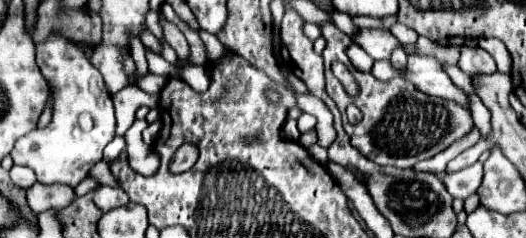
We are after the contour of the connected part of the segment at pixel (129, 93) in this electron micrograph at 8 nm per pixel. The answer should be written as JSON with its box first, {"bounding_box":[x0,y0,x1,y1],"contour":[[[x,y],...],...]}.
{"bounding_box":[112,85,158,137],"contour":[[[132,85],[118,91],[112,97],[112,101],[116,107],[116,135],[120,135],[120,137],[124,137],[128,127],[134,123],[134,113],[140,105],[148,105],[152,109],[158,107],[158,95],[150,95]]]}

